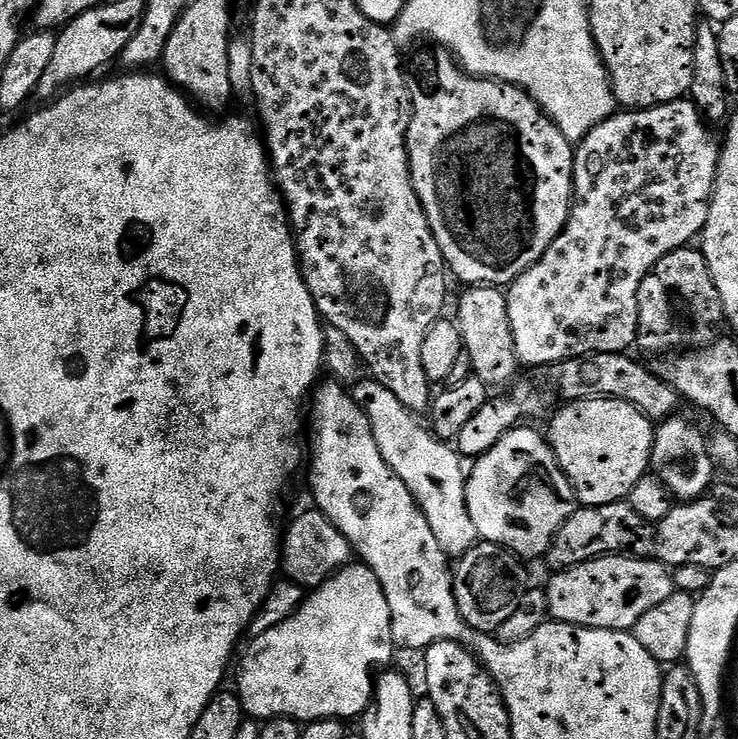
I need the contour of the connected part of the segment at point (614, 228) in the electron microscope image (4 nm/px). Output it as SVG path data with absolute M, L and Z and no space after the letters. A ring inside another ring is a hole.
M681 98L671 100L669 104L660 104L657 108L642 108L639 110L620 110L608 120L603 120L598 126L586 134L584 140L579 141L574 148L574 170L572 171L572 209L568 211L566 226L550 242L546 254L538 258L534 266L530 266L522 275L517 276L507 289L508 321L516 347L516 357L521 365L532 368L545 369L547 366L557 364L570 358L578 358L586 354L602 354L603 352L627 353L628 347L636 344L636 331L638 330L638 290L650 274L650 270L666 254L693 243L692 239L699 237L706 226L706 218L710 214L712 191L716 185L718 162L722 140L719 135L708 132L709 125L700 109L692 103L691 99Z

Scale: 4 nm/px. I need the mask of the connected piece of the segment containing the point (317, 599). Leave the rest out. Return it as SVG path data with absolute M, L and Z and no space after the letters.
M352 566L345 567L343 570L327 577L319 588L309 591L304 603L292 616L286 618L280 625L274 626L273 629L267 630L261 637L251 641L250 644L252 645L249 646L248 653L245 654L244 661L240 664L240 688L238 687L240 704L243 706L245 713L257 722L277 720L282 716L301 722L314 720L342 720L348 722L351 721L351 716L356 716L355 718L363 717L364 711L368 709L368 703L372 701L374 673L385 666L391 665L388 664L392 660L393 645L390 643L391 640L392 619L390 618L390 606L385 604L383 592L375 583L369 582L367 584L366 581L359 580Z

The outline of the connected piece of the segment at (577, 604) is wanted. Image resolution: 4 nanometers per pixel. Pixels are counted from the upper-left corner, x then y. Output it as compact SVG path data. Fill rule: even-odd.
M623 554L599 556L553 576L556 577L546 584L549 617L557 624L576 624L580 628L635 629L638 618L646 610L654 610L658 602L666 602L674 590L668 565L655 558Z

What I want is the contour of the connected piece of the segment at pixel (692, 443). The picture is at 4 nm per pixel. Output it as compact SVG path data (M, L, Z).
M673 414L667 420L659 421L652 437L652 458L650 461L651 475L658 477L666 486L666 490L673 498L680 502L699 500L705 492L713 487L712 468L714 457L710 451L709 441L688 420L683 420L680 414Z

